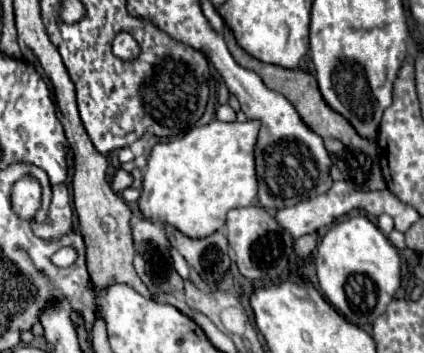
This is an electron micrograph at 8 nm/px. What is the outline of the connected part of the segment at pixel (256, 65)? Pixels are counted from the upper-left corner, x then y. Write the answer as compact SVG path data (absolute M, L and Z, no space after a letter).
M226 26L224 30L224 40L226 40L226 46L232 54L232 58L236 58L236 62L246 68L246 70L254 70L262 82L270 88L270 90L276 90L280 92L282 96L286 96L292 106L298 110L298 114L302 116L302 120L316 132L324 138L324 144L326 144L326 150L332 158L332 162L338 166L338 170L342 172L342 178L348 186L352 186L354 190L364 190L364 192L374 192L374 190L384 190L386 184L384 184L384 176L382 176L382 170L380 170L380 162L378 162L378 152L376 152L376 144L372 144L370 138L362 138L360 134L356 134L354 126L342 116L338 114L336 110L332 110L320 90L318 90L318 84L316 84L316 78L306 72L306 70L288 70L288 68L282 68L282 66L274 66L274 64L264 64L256 58L252 58L250 54L246 54L234 40L230 28Z

